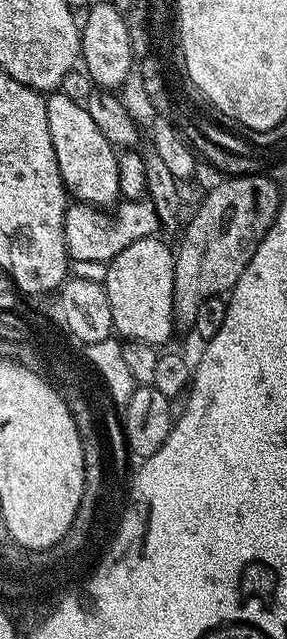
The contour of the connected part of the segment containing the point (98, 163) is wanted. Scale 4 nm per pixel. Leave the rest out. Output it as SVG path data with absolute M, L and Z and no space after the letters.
M56 91L46 100L46 119L50 123L50 139L54 143L54 155L58 155L58 167L64 187L73 198L89 201L89 206L111 206L121 196L114 146L98 131L87 108L80 105L64 91Z

